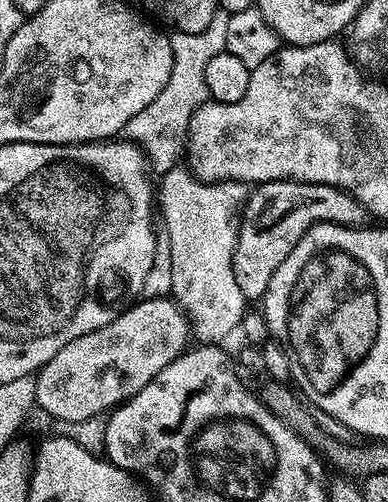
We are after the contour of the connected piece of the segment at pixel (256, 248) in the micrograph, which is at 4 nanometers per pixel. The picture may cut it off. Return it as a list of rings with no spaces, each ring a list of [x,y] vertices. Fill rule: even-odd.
[[[277,179],[275,183],[260,183],[253,188],[250,200],[242,211],[242,219],[238,223],[238,240],[234,246],[234,276],[236,285],[240,285],[240,293],[248,301],[261,300],[268,289],[268,281],[272,281],[272,273],[280,269],[280,263],[288,253],[304,237],[308,229],[317,223],[340,223],[343,225],[362,225],[367,222],[368,212],[354,196],[339,187],[324,185],[323,183],[295,183],[284,179]]]

